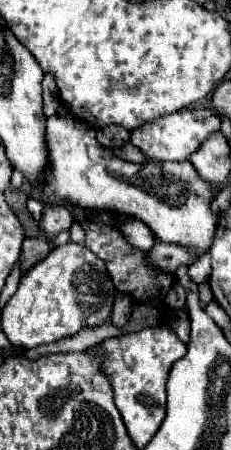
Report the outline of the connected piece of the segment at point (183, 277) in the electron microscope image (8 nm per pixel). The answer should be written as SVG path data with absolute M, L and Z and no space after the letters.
M180 267L180 269L176 269L175 276L178 283L180 283L185 289L190 289L192 292L198 293L198 285L189 279L187 267Z

